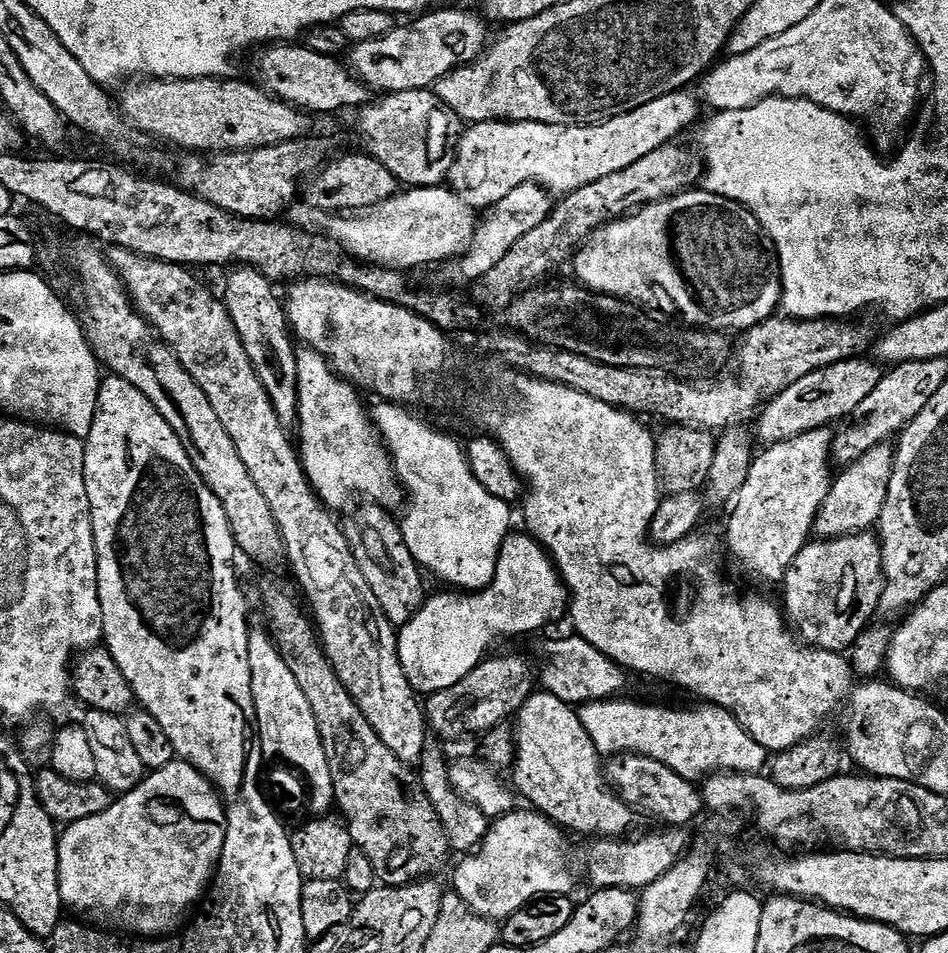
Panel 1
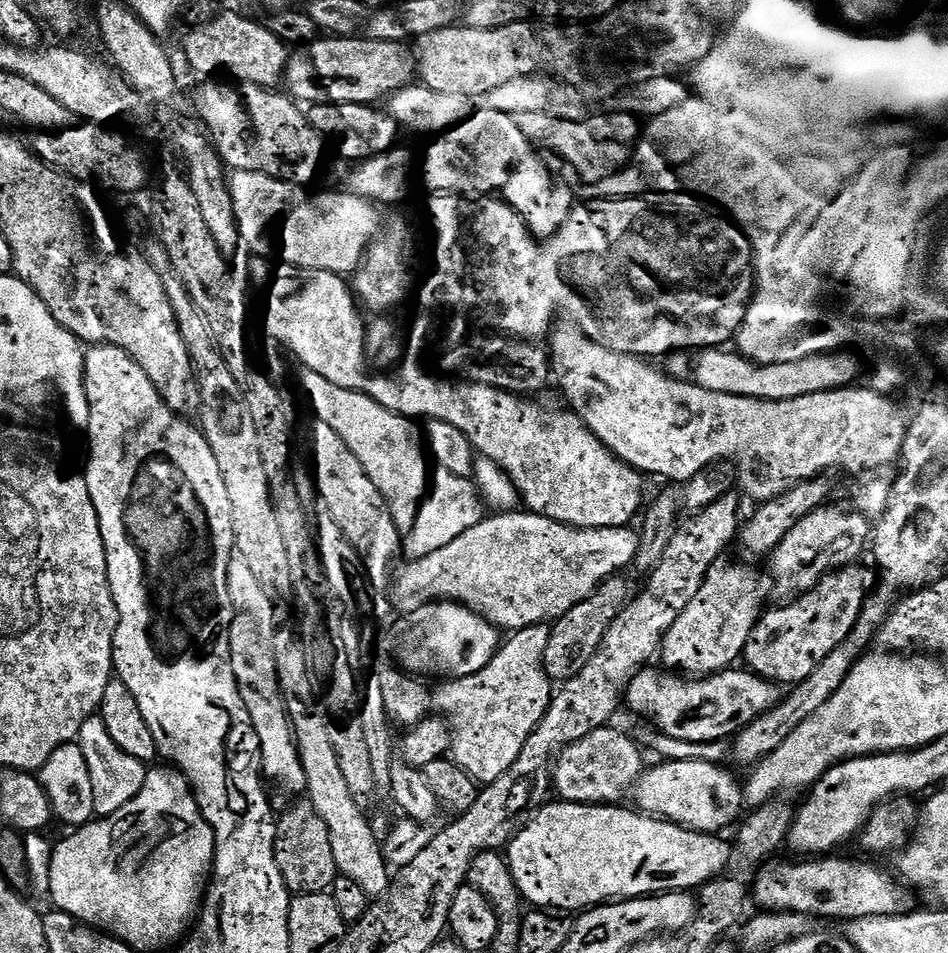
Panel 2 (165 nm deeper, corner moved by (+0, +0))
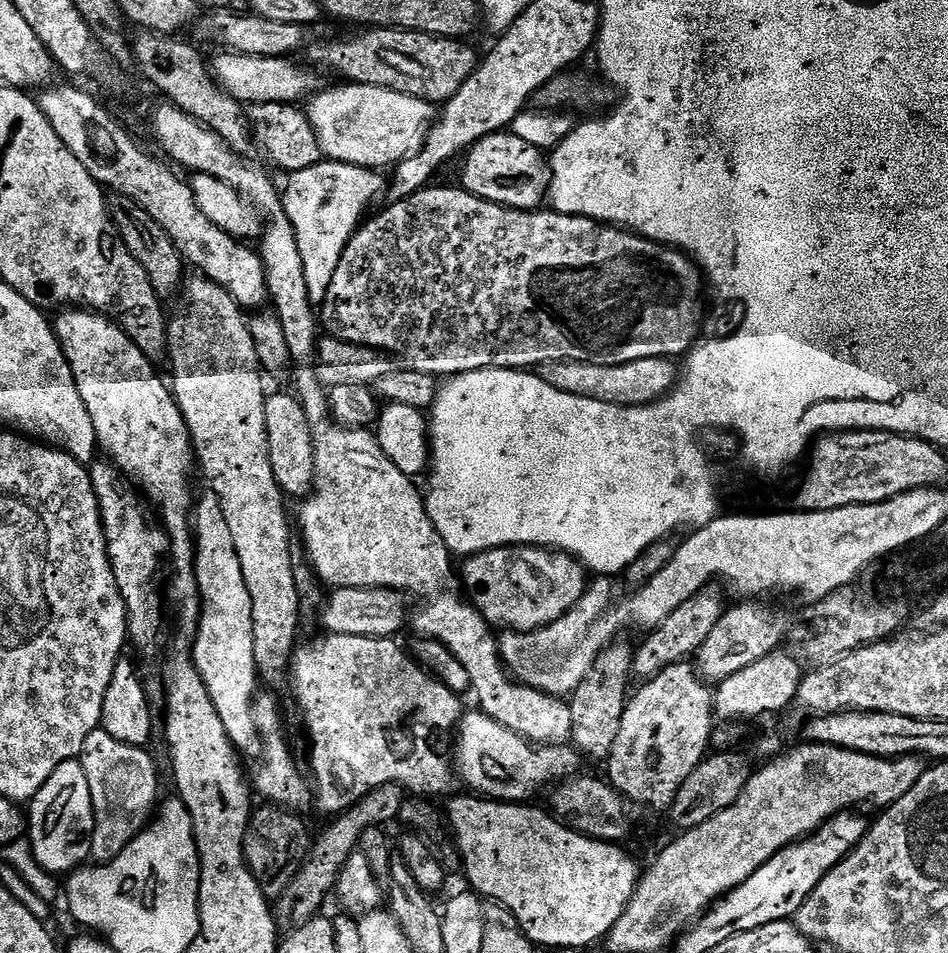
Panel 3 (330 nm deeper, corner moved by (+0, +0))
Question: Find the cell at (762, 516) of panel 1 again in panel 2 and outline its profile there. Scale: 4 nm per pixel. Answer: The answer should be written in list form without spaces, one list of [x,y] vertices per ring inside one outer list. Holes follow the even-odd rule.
[[[728,558],[720,559],[706,574],[702,590],[694,594],[690,606],[686,606],[682,614],[678,614],[678,622],[674,622],[674,626],[670,626],[670,630],[664,636],[662,657],[664,656],[664,664],[668,667],[665,669],[675,670],[692,678],[707,678],[731,669],[735,665],[732,663],[743,657],[744,648],[761,615],[759,578],[752,572],[740,572],[739,566],[731,564]]]

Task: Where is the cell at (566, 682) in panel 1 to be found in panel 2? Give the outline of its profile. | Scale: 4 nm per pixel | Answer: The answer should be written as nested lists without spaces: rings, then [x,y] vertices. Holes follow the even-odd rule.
[[[642,670],[628,684],[627,707],[629,704],[638,715],[653,720],[660,727],[659,731],[671,740],[681,740],[687,744],[719,744],[727,741],[727,736],[735,738],[743,728],[753,724],[765,712],[771,711],[782,699],[782,692],[779,692],[781,689],[775,683],[748,670],[725,670],[707,678],[681,678],[676,674],[660,677],[658,673],[648,671],[652,670]]]

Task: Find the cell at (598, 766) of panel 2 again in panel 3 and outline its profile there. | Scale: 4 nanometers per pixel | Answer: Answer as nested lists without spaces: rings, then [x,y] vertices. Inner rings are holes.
[[[483,710],[475,711],[465,711],[461,715],[454,736],[454,767],[459,779],[463,783],[465,780],[473,793],[501,802],[528,802],[544,787],[547,789],[575,777],[581,771],[582,756],[575,747],[568,744],[537,746],[500,724],[493,716],[487,716]]]

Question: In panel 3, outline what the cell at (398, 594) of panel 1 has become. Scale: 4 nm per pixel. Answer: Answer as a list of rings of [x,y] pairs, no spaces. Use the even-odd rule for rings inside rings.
[[[269,395],[264,402],[266,430],[270,446],[270,462],[273,464],[274,478],[285,497],[300,496],[304,498],[311,493],[316,479],[316,452],[312,448],[312,431],[295,395]]]

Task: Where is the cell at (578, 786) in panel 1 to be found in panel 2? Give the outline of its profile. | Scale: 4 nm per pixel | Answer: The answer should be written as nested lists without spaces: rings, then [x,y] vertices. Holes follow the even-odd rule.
[[[546,624],[513,632],[478,674],[437,683],[437,688],[427,688],[423,679],[413,678],[396,666],[381,671],[382,695],[389,717],[397,725],[407,726],[422,723],[428,717],[443,718],[451,729],[451,759],[475,783],[477,780],[477,785],[493,784],[514,766],[552,701],[554,684],[544,669],[546,642],[550,642],[551,633]]]

